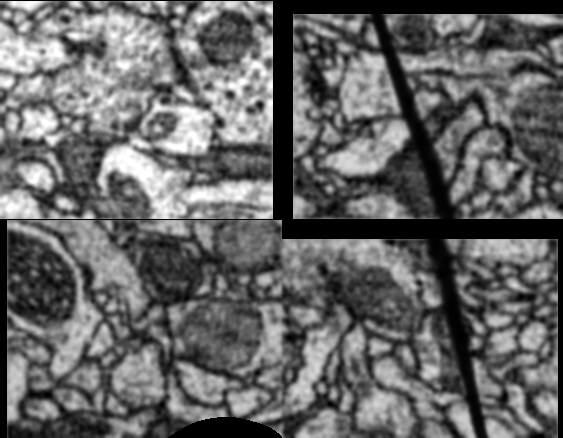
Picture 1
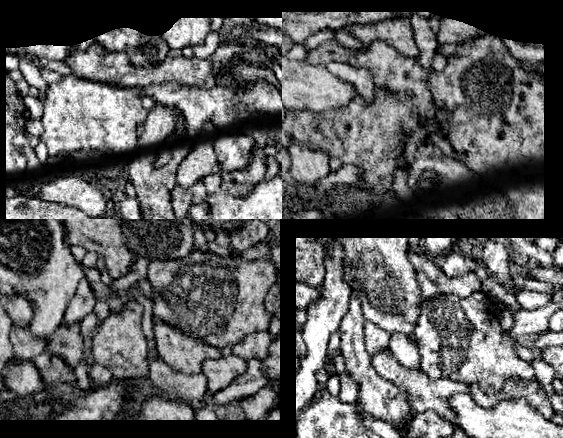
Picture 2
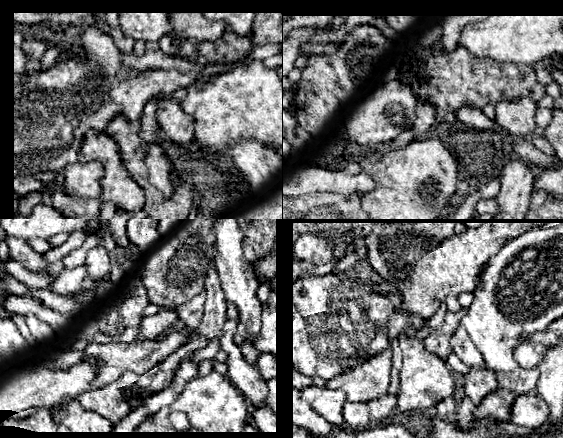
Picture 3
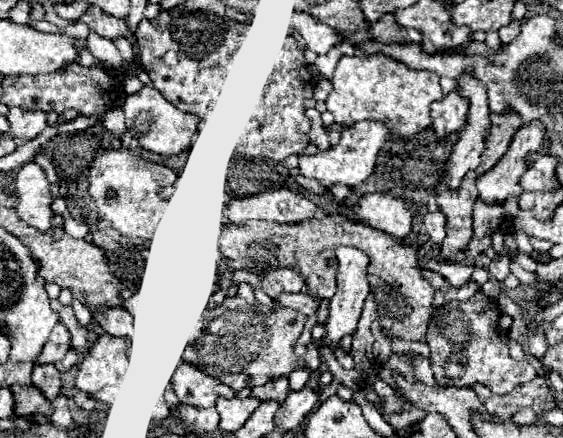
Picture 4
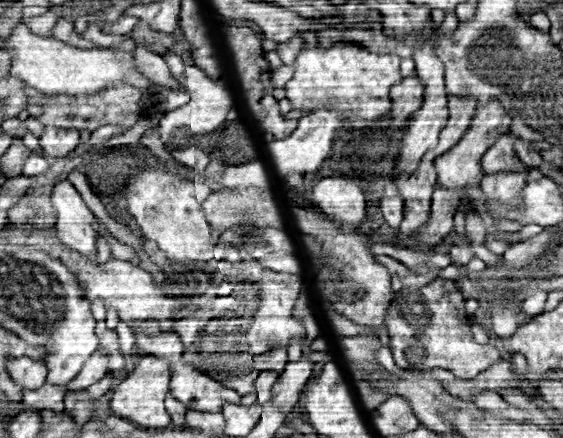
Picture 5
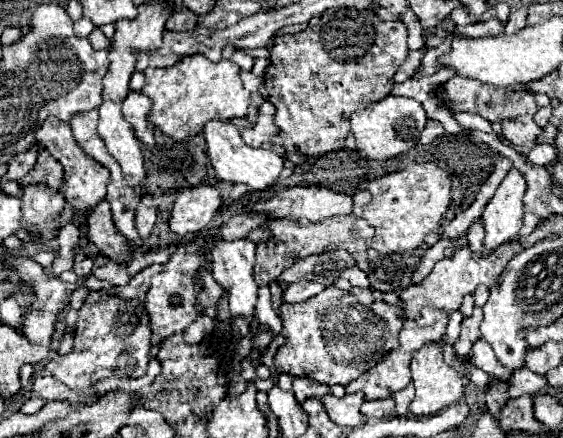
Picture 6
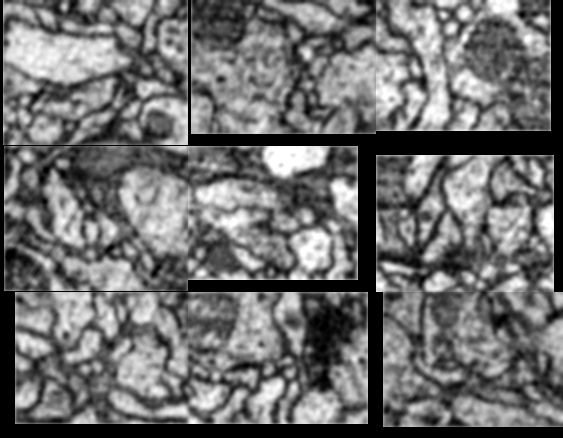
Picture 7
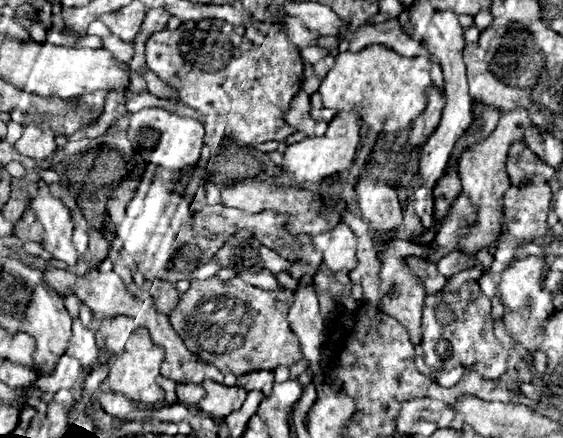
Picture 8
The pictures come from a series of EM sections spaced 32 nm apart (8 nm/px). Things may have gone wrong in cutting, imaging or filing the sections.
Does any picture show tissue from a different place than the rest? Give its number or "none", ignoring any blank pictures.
none

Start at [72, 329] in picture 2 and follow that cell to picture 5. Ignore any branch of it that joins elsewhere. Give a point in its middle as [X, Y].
[78, 403]

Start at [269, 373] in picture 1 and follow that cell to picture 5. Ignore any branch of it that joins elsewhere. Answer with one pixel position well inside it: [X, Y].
[275, 360]

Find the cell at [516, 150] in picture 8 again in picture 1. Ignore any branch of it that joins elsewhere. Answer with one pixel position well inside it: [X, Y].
[498, 173]

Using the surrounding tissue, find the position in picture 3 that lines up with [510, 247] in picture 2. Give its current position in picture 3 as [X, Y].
[81, 251]

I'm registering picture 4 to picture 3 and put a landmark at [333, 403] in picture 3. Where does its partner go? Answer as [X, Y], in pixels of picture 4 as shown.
[230, 411]

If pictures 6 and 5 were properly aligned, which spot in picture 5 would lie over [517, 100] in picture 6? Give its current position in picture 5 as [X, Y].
[63, 112]

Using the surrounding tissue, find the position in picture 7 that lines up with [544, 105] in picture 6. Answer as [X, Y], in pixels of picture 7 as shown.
[21, 104]

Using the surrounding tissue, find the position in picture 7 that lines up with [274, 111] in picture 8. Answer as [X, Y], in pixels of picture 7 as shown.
[270, 111]

